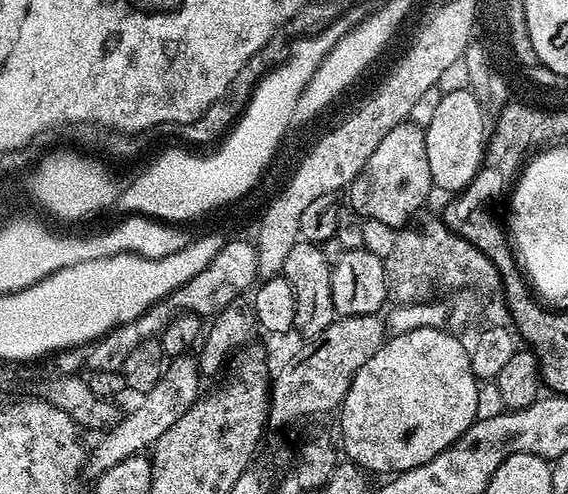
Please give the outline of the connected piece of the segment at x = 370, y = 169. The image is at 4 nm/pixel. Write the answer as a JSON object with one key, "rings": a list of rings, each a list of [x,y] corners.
{"rings":[[[410,120],[397,123],[373,149],[360,174],[351,181],[349,193],[350,209],[360,218],[381,220],[396,228],[408,225],[422,208],[423,201],[433,194],[424,131]]]}

